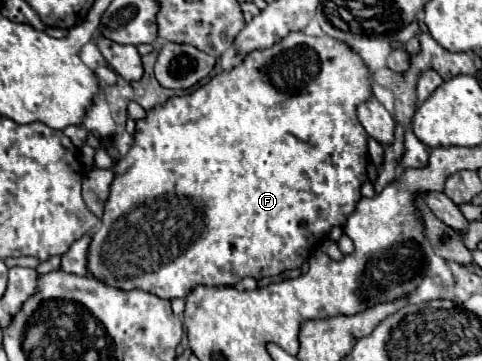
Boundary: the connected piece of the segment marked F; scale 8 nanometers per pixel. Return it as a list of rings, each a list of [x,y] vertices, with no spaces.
[[[290,33],[270,49],[256,49],[242,57],[242,61],[230,71],[214,75],[206,85],[180,97],[170,97],[164,105],[156,105],[146,111],[144,119],[136,121],[134,143],[130,151],[114,165],[114,181],[104,205],[100,227],[92,235],[88,247],[88,273],[108,287],[122,291],[142,289],[162,299],[186,297],[196,285],[236,285],[246,275],[274,277],[286,269],[302,265],[304,257],[312,251],[322,237],[330,233],[334,225],[344,227],[348,215],[360,201],[360,187],[366,181],[366,153],[368,133],[356,117],[356,107],[370,99],[370,71],[362,57],[346,43],[332,37],[308,37],[304,33]]]

